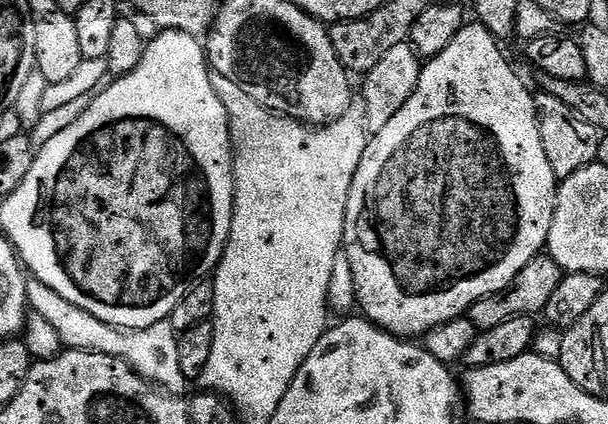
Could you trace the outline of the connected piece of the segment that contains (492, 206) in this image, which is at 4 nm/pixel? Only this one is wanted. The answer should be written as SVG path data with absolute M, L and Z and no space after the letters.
M467 23L460 34L452 38L444 54L425 61L422 77L412 98L400 106L396 118L390 119L384 130L373 133L367 139L364 158L360 158L360 166L352 178L352 190L348 194L346 207L344 258L352 266L352 278L356 282L358 295L357 307L360 312L362 308L361 315L392 336L422 338L436 326L467 315L470 307L480 298L490 296L493 292L503 292L512 278L516 278L516 274L520 274L520 270L524 270L524 266L528 266L528 262L532 262L532 258L539 256L546 248L560 181L548 162L548 154L544 154L544 142L540 142L538 108L534 105L531 89L524 86L516 68L514 72L513 66L506 61L502 48L503 45L484 25Z

